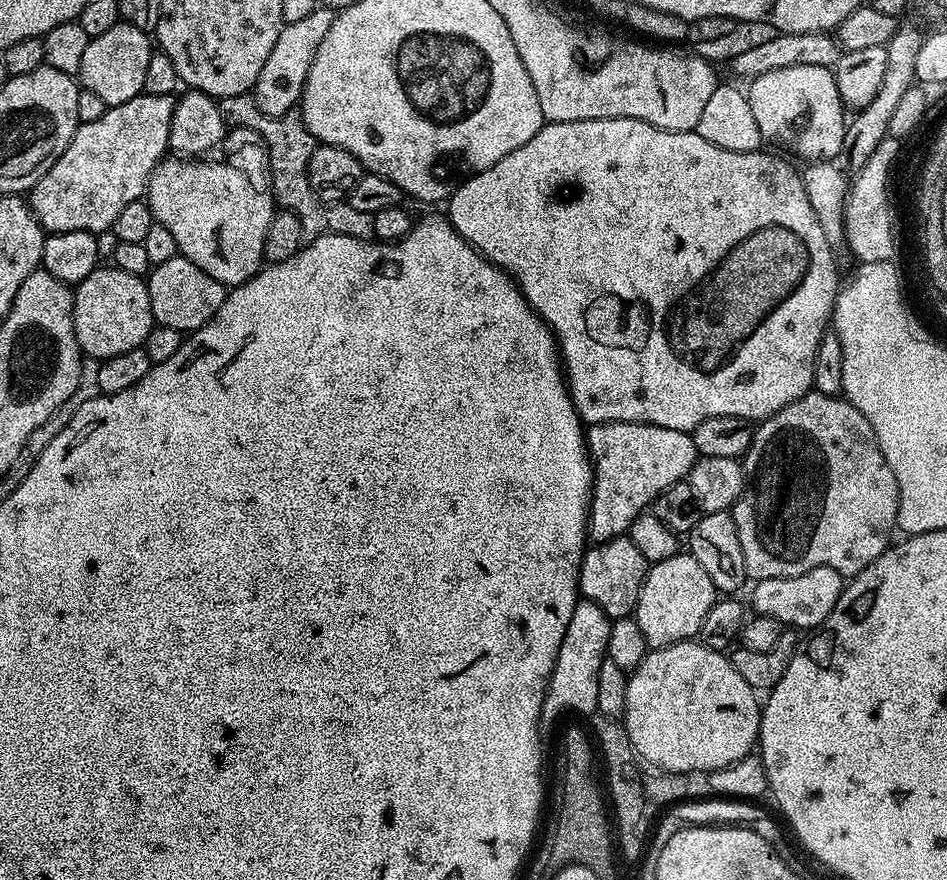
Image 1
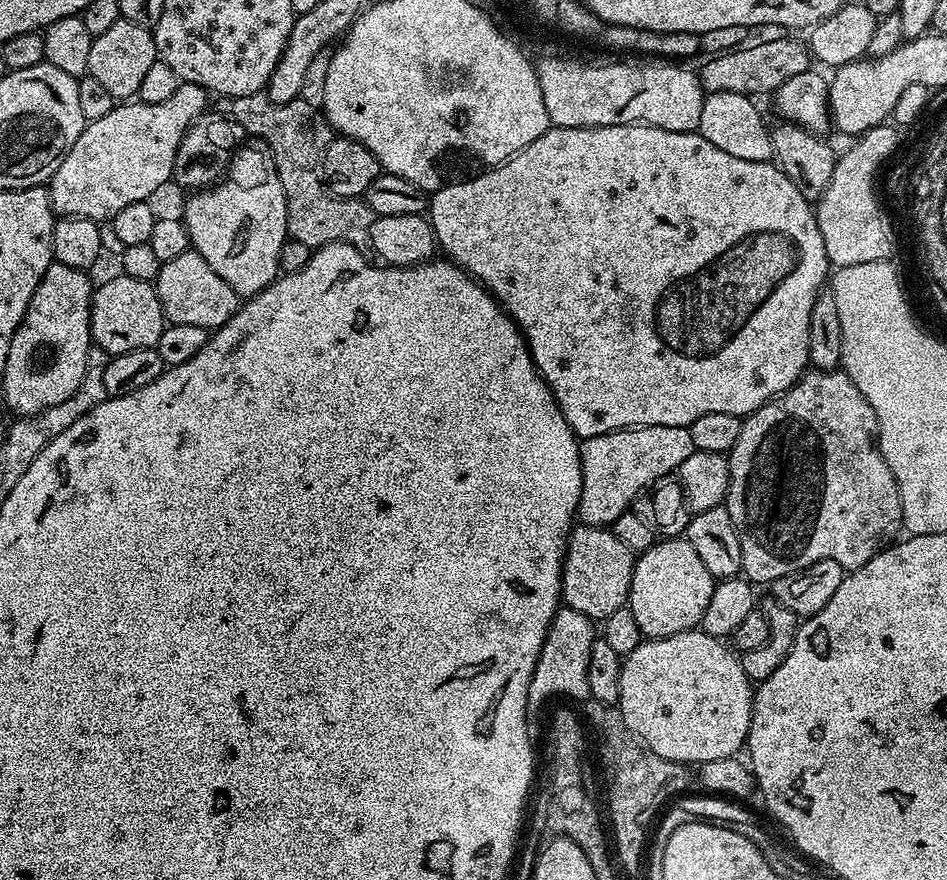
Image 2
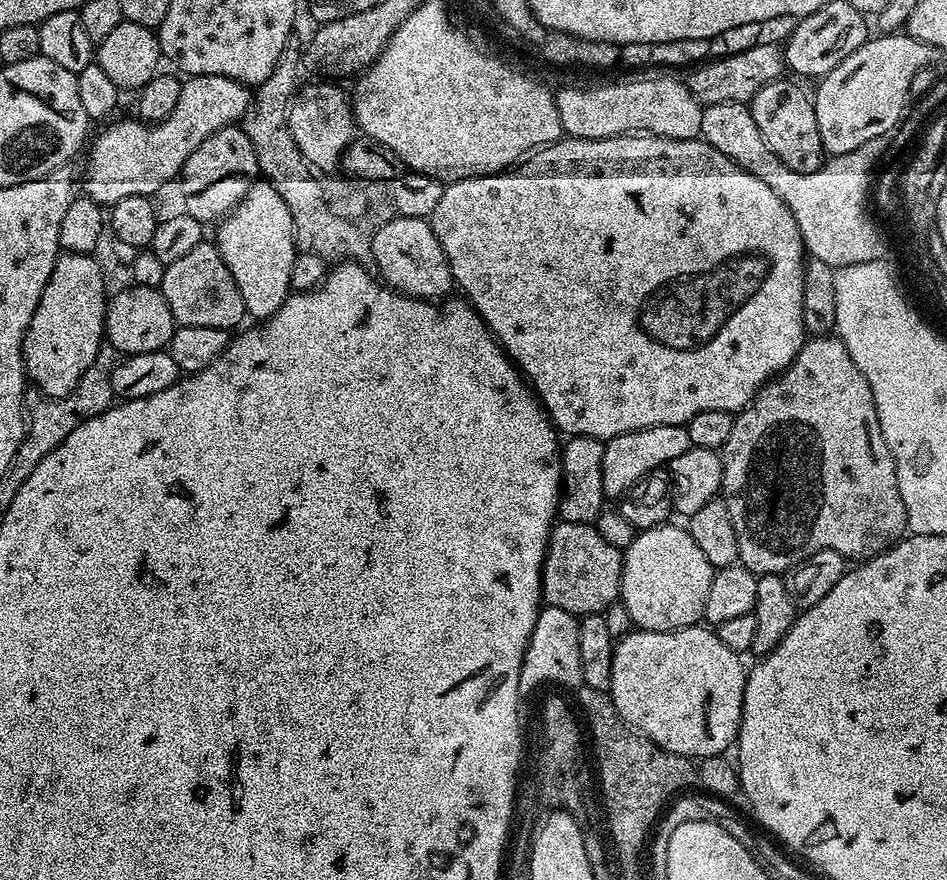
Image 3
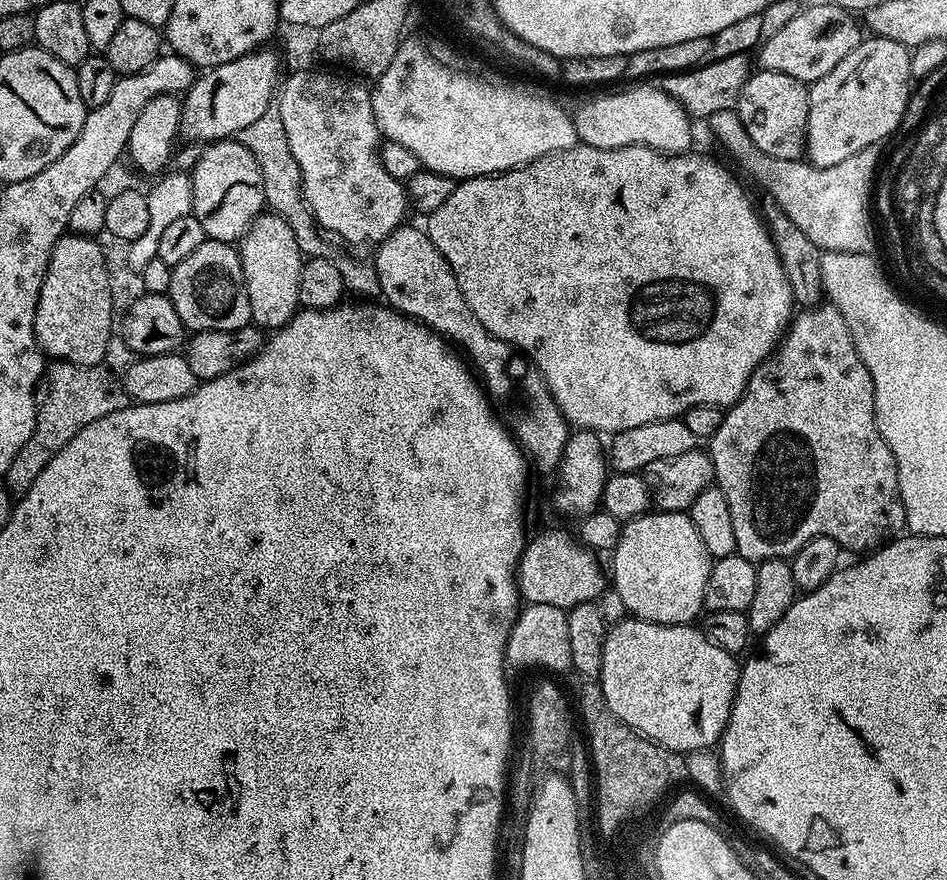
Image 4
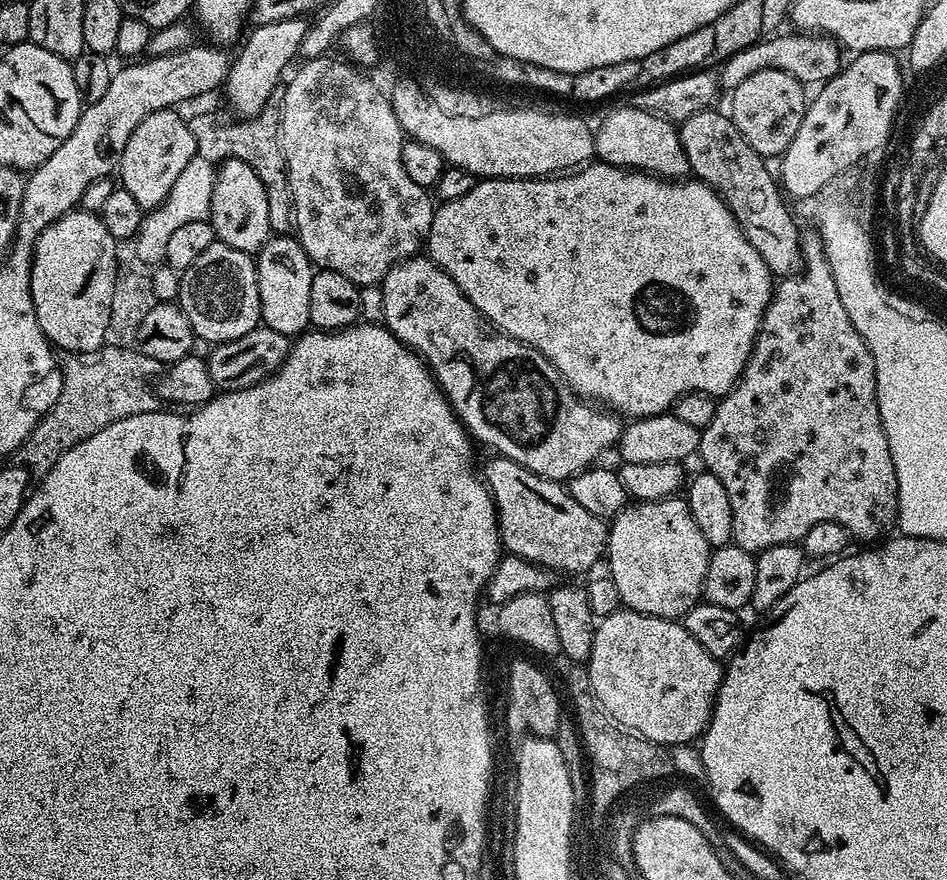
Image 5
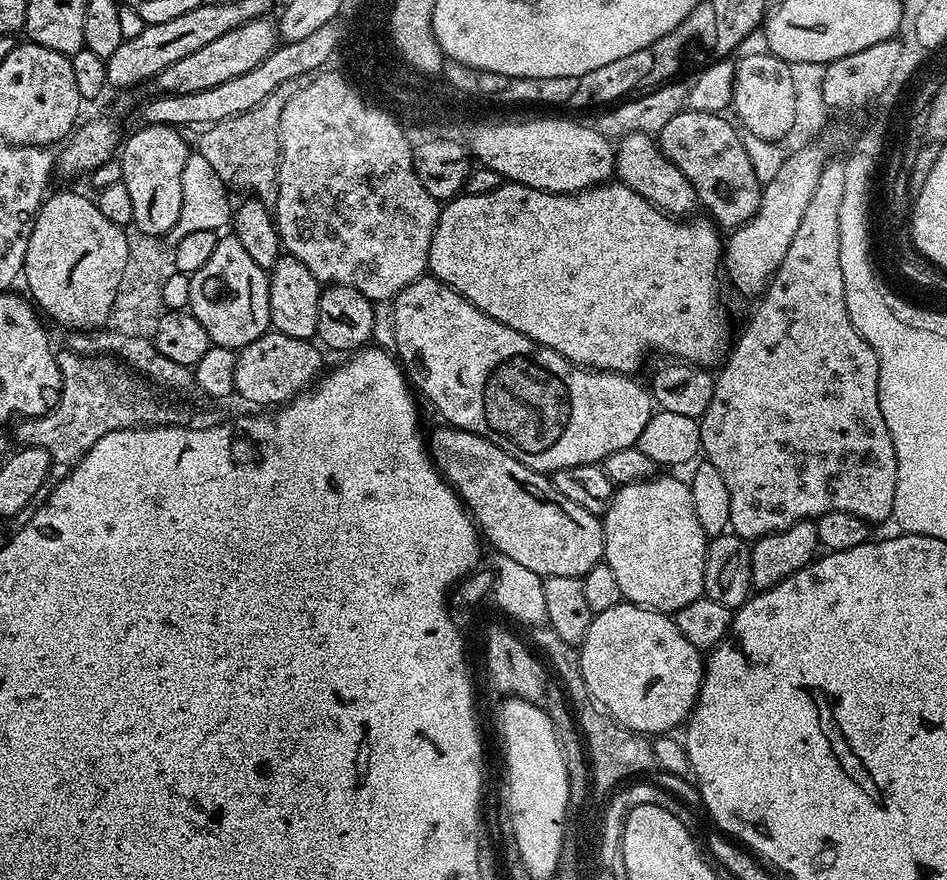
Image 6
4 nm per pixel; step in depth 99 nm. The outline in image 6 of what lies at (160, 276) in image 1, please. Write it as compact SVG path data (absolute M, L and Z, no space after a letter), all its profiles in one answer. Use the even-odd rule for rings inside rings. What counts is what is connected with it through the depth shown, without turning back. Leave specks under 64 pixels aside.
M235 234L227 235L217 239L210 259L189 275L187 311L202 322L202 330L206 330L209 341L215 347L239 350L254 342L254 338L263 336L272 323L268 272L260 268L250 254L246 254Z

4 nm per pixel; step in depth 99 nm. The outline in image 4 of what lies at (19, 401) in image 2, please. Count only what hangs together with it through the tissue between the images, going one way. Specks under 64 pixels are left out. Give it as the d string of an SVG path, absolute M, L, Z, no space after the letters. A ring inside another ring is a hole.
M65 234L54 246L36 307L36 341L45 357L70 364L103 364L112 340L112 295L100 240Z

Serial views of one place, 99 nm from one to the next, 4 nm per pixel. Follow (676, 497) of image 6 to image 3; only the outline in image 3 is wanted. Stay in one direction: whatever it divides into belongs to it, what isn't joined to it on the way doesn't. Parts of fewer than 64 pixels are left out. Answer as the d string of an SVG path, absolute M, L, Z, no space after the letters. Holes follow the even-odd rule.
M665 522L656 528L637 531L630 546L623 549L622 553L619 599L637 629L645 632L673 632L679 628L699 625L704 620L706 594L710 590L714 569L706 554L702 554L698 542L694 542L694 538L688 533L687 527L675 528L672 522Z

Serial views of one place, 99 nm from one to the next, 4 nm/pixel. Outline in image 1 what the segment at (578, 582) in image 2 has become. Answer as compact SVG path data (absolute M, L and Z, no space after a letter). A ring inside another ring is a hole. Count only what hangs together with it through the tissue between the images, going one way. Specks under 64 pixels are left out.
M626 534L595 543L585 549L583 562L580 563L580 593L585 599L595 602L609 619L629 616L635 611L649 567L648 560L642 558L638 546Z

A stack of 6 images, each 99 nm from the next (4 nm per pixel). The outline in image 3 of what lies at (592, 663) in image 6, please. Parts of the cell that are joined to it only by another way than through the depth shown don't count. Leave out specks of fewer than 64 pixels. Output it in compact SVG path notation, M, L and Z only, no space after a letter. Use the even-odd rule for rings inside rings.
M693 626L691 628L679 628L673 632L645 632L643 630L629 630L629 632L619 637L615 641L612 649L612 673L610 674L610 695L616 715L625 724L636 729L637 732L653 740L660 748L665 748L668 752L673 752L679 756L689 758L703 758L706 756L718 756L727 753L737 743L740 735L740 719L742 718L742 702L744 701L744 681L746 679L746 664L734 650L729 650L717 638L715 631L708 626Z

